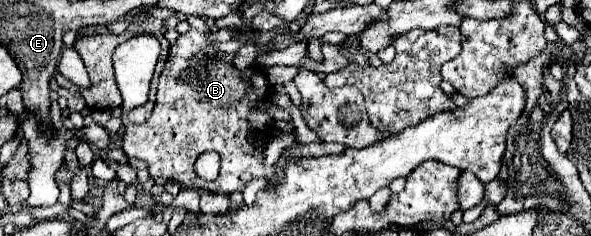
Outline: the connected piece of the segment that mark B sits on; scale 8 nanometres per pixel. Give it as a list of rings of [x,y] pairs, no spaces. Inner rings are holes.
[[[189,16],[187,22],[191,30],[179,36],[179,40],[171,46],[167,64],[159,76],[159,88],[157,88],[157,100],[155,100],[153,114],[143,124],[129,124],[131,128],[127,130],[127,136],[123,136],[123,152],[127,154],[127,158],[143,160],[153,178],[163,176],[167,180],[177,180],[183,188],[205,188],[217,194],[231,194],[237,190],[241,192],[249,180],[259,178],[259,176],[267,176],[273,184],[279,184],[283,180],[285,164],[283,168],[263,164],[263,152],[271,138],[263,132],[253,130],[247,122],[247,114],[257,108],[257,102],[261,100],[261,96],[269,94],[271,86],[267,78],[261,76],[257,68],[237,70],[233,64],[225,64],[217,60],[217,50],[207,40],[209,28],[205,26],[203,18]],[[207,150],[215,150],[221,156],[221,172],[215,182],[201,180],[193,170],[197,156]]]

